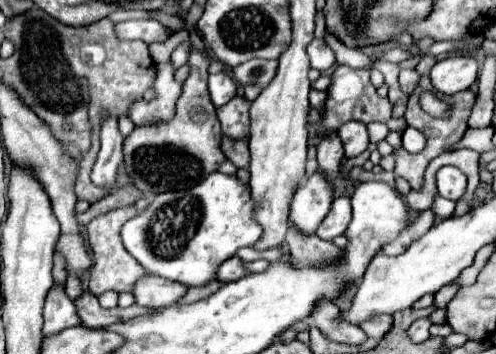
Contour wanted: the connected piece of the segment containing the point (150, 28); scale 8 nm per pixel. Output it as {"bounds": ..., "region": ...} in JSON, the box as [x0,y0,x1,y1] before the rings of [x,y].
{"bounds":[115,18,169,44],"region":[[[155,18],[117,22],[115,32],[117,32],[117,38],[121,38],[121,40],[143,40],[147,44],[163,42],[169,38],[167,28],[161,22],[157,22]]]}

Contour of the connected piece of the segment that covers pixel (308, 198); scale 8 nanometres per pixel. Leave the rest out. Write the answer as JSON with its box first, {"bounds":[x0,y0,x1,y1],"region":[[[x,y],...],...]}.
{"bounds":[289,170,333,234],"region":[[[315,170],[297,188],[291,202],[289,222],[295,224],[301,232],[313,234],[321,220],[327,216],[331,202],[333,202],[333,182],[321,170]]]}

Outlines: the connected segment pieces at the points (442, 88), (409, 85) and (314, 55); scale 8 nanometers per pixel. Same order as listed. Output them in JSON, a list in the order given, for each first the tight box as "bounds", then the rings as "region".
[{"bounds":[429,54,477,94],"region":[[[453,54],[437,62],[429,74],[433,86],[443,94],[471,88],[477,80],[477,60],[471,54]]]},{"bounds":[399,70,419,94],"region":[[[401,70],[401,74],[399,74],[399,84],[401,84],[401,90],[403,90],[403,92],[411,94],[411,92],[415,90],[417,82],[419,82],[419,74],[417,74],[415,70]]]},{"bounds":[307,38,335,72],"region":[[[313,38],[307,46],[307,54],[309,54],[309,66],[319,72],[325,72],[335,64],[335,54],[325,44],[323,38]]]}]

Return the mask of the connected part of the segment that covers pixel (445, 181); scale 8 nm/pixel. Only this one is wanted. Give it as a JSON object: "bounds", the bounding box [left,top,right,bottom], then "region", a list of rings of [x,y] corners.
{"bounds":[437,166,467,200],"region":[[[443,166],[437,172],[439,196],[449,198],[449,200],[459,200],[465,194],[465,188],[467,188],[467,178],[465,178],[465,174],[459,168]]]}

